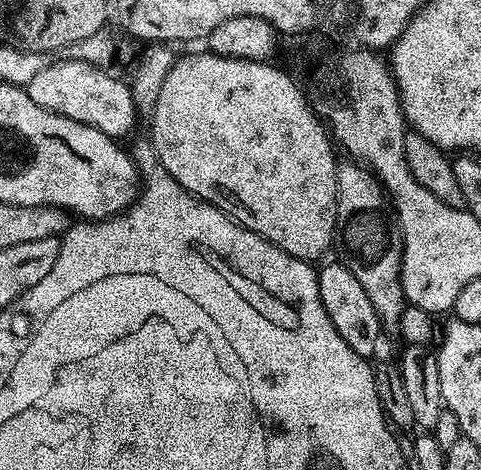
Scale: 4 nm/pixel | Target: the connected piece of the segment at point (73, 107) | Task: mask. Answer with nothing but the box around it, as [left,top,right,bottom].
[26,59,138,139]

